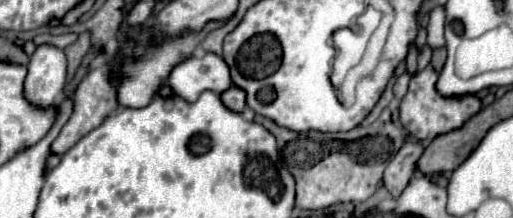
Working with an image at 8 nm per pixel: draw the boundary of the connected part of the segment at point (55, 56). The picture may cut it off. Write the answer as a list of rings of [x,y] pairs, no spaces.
[[[39,45],[27,67],[25,97],[39,107],[53,105],[67,79],[67,59],[63,49],[55,45]]]

